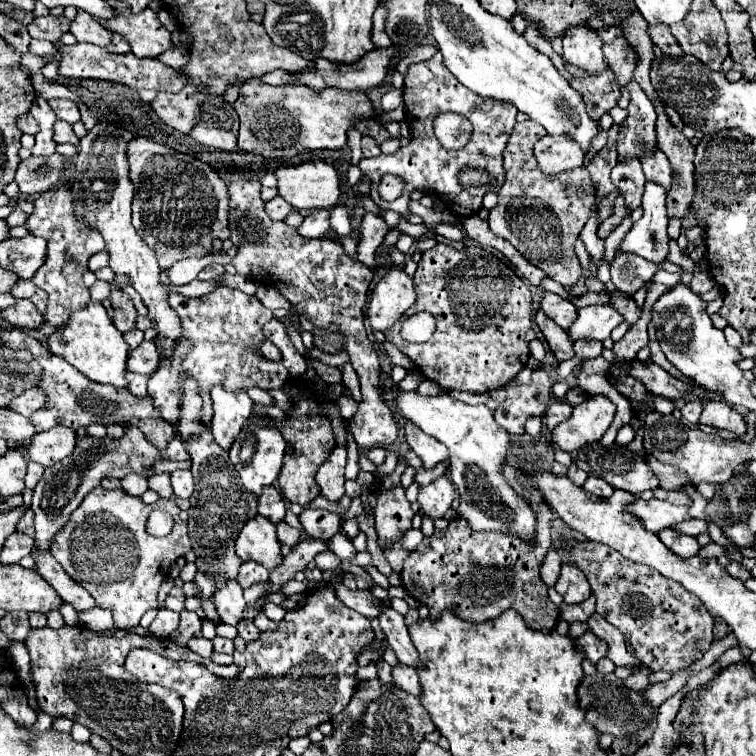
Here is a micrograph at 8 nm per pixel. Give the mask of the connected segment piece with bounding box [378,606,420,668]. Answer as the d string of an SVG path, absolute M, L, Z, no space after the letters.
M380 606L378 622L380 622L380 628L382 628L390 648L396 652L398 660L412 666L412 668L418 668L420 658L418 658L418 652L416 652L416 648L412 644L412 638L408 634L408 626L406 626L404 616L394 612L388 606Z

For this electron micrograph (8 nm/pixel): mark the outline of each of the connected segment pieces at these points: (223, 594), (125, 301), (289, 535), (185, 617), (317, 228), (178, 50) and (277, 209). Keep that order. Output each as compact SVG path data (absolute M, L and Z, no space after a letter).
M226 580L224 586L214 592L212 600L220 620L230 626L236 626L246 608L246 600L242 598L242 586L236 580Z
M114 290L114 294L110 298L112 298L112 308L114 308L114 324L116 324L116 328L120 332L134 330L138 310L134 308L132 300L128 298L128 294L120 292L120 290Z
M280 522L280 524L276 524L276 532L278 532L278 540L281 545L286 545L289 547L294 547L300 541L300 530L296 530L296 528L292 528L292 526L288 526L286 522Z
M182 610L180 612L180 626L169 638L180 646L186 646L188 640L201 630L202 619L194 611Z
M320 208L320 210L312 210L304 218L304 222L300 224L298 232L304 238L320 238L328 228L330 228L330 210L328 208Z
M174 46L173 49L160 54L156 59L175 70L179 70L188 63L189 55L187 50L180 46Z
M276 196L274 200L270 200L270 202L266 202L266 214L272 218L272 220L284 220L290 212L292 212L292 206L284 200L284 198L280 198L280 196Z

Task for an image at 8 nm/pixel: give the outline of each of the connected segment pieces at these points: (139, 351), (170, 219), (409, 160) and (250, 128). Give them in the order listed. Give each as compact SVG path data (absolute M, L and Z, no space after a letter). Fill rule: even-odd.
M142 342L128 354L128 372L152 376L160 364L160 352L154 342Z
M136 136L128 144L128 164L134 182L132 224L156 252L162 270L182 258L202 258L212 252L212 240L230 238L228 190L214 168L186 154L172 154L148 136Z
M436 52L430 60L418 62L418 64L410 64L408 74L404 76L404 106L406 106L406 122L410 124L412 130L412 138L406 146L402 146L398 152L394 154L380 154L376 158L362 158L360 160L360 170L362 174L366 174L372 180L370 186L370 198L380 206L380 208L392 208L396 210L400 216L408 216L410 214L410 194L414 190L434 190L436 196L440 198L440 202L452 210L458 216L472 216L482 208L482 196L486 192L498 192L500 190L500 174L502 174L502 152L506 148L508 136L512 134L514 128L514 118L516 118L516 106L502 102L502 100L488 100L482 98L480 94L468 90L464 84L460 84L456 80L456 76L452 76L452 72L448 72L448 68L444 66L444 60L440 56L440 52ZM442 112L456 112L462 114L466 118L472 120L474 132L470 142L460 148L460 150L444 150L432 130L432 122L438 114ZM462 168L478 168L486 174L490 174L494 178L494 182L490 184L478 184L478 186L466 186L460 182L460 170ZM384 174L398 174L406 180L406 188L404 194L394 200L394 202L386 202L380 200L378 196L378 182Z
M256 78L246 80L240 86L240 96L234 102L234 110L240 116L238 148L264 158L272 158L272 150L290 152L290 156L296 156L302 150L342 148L346 144L346 130L354 120L376 116L364 92L344 92L338 88L314 90L302 84L270 86Z

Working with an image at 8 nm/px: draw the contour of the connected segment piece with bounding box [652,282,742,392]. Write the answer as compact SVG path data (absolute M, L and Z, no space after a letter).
M674 284L656 300L652 306L652 322L668 362L672 362L684 376L696 380L708 392L724 392L742 380L742 370L736 366L736 360L742 358L738 348L730 348L726 344L724 332L712 324L706 312L706 302L700 294L692 292L688 284Z

